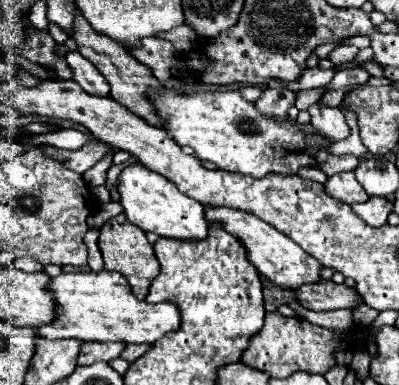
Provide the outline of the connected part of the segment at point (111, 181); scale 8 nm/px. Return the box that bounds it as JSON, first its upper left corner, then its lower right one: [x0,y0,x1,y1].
[105,157,138,191]

